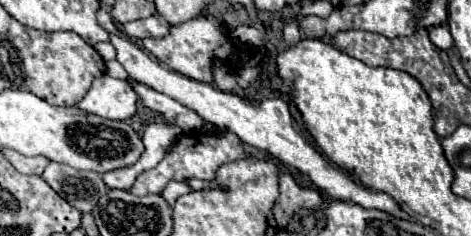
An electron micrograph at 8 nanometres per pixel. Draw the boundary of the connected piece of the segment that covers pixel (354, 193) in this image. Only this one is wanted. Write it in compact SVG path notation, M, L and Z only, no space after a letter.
M110 34L110 44L116 48L116 60L124 66L124 70L128 72L130 78L166 94L172 96L176 102L184 104L186 108L194 110L202 120L234 132L244 144L250 144L258 150L266 150L272 156L276 156L280 162L300 170L304 176L308 176L320 190L324 190L330 198L334 200L348 200L354 204L360 204L362 208L376 208L380 212L388 212L390 216L404 216L404 220L412 220L400 206L398 202L388 196L386 192L374 192L368 190L364 186L360 186L358 182L354 182L352 178L348 178L344 172L332 168L312 146L308 146L304 142L304 138L292 128L292 118L288 112L288 102L284 98L268 98L268 100L260 100L258 106L254 106L252 102L248 102L246 98L232 94L232 92L222 92L212 84L206 82L198 82L192 80L180 72L174 72L166 66L162 66L160 62L156 62L150 54L146 54L138 44L130 42L124 34Z

